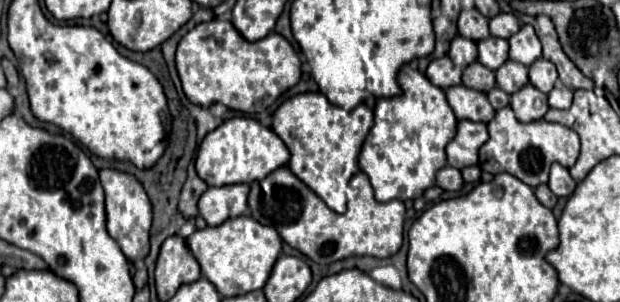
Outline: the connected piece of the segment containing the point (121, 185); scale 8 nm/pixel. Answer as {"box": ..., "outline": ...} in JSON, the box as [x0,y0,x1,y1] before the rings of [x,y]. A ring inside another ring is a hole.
{"box":[99,168,151,262],"outline":[[[113,168],[99,170],[101,186],[105,190],[105,212],[107,212],[107,232],[119,244],[121,252],[129,258],[129,262],[143,260],[149,252],[149,228],[151,228],[151,200],[143,188],[143,184],[127,172],[119,172]]]}

